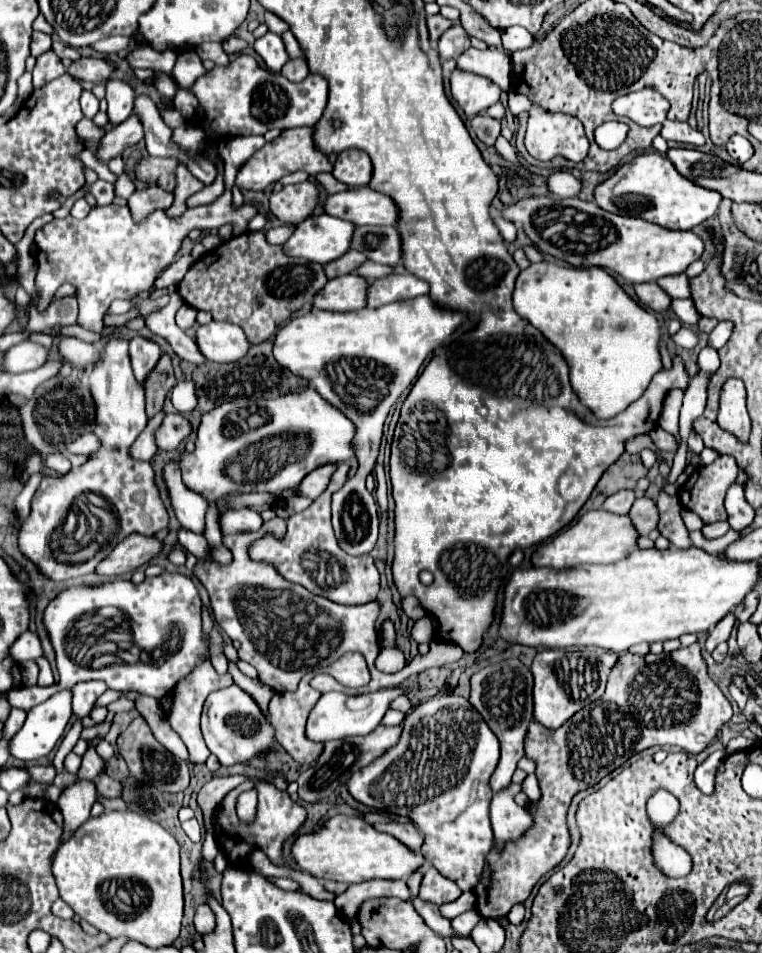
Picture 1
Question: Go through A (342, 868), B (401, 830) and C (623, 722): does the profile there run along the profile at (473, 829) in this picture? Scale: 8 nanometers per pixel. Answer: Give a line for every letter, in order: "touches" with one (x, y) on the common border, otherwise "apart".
A: touches (423, 858)
B: touches (422, 837)
C: touches (483, 866)

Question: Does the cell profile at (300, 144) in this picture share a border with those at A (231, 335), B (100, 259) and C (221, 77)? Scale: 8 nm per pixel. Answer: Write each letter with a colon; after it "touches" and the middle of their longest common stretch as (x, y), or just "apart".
A: apart
B: touches (253, 154)
C: touches (296, 127)

